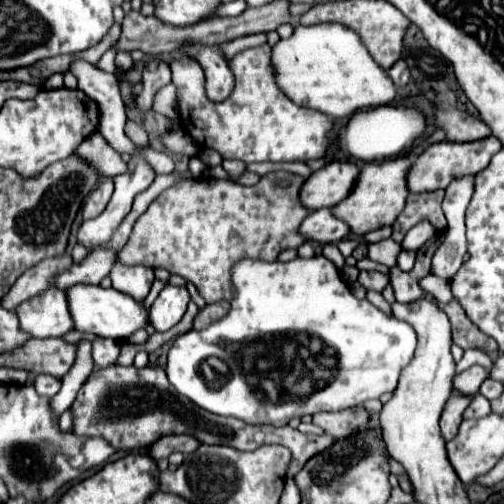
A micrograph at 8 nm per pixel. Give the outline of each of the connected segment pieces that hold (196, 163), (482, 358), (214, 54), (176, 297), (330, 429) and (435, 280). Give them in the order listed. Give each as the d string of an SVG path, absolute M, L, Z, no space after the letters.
M192 157L189 160L189 170L192 176L196 179L208 176L207 166L198 158Z
M466 350L464 356L462 356L462 360L458 362L456 370L457 372L464 372L472 364L480 364L480 366L484 366L488 370L492 368L492 360L488 358L486 352L482 352L482 350Z
M186 46L186 56L196 58L206 74L206 96L210 100L224 100L234 88L234 76L228 68L226 58L220 54L218 46Z
M172 284L164 286L156 302L150 308L150 324L158 332L170 330L172 326L176 326L182 320L188 302L190 302L190 294L186 288L172 286Z
M364 406L340 410L340 412L318 412L312 420L316 426L324 428L326 434L334 438L348 438L364 428L368 428L370 412Z
M431 273L420 280L419 286L424 292L430 293L435 298L438 298L440 302L446 302L448 304L454 298L450 282Z

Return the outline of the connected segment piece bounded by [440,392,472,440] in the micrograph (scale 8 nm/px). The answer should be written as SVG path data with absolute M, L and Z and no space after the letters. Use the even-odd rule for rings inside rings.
M452 392L452 396L448 398L442 418L440 418L440 428L442 428L444 440L452 440L456 436L456 430L462 422L462 412L470 404L470 400L472 400L472 396L464 396L464 394L456 394L456 392Z

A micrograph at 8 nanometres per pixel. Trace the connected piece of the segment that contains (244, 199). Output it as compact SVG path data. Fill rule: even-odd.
M270 172L260 178L254 186L242 186L230 180L214 180L214 178L182 178L178 184L166 188L148 210L136 220L134 230L120 250L120 262L124 264L146 264L150 268L166 268L170 274L180 274L190 280L206 304L214 304L220 300L232 300L232 266L240 258L262 258L276 260L282 250L298 248L304 238L298 234L298 226L308 216L308 210L300 204L298 192L304 184L302 176L290 172ZM286 180L288 186L280 186Z

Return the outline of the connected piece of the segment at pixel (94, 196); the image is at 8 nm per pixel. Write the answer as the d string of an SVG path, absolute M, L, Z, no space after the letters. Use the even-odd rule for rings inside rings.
M104 178L86 198L84 198L84 206L82 206L82 216L88 218L96 218L102 214L102 210L106 208L106 204L110 202L114 184L112 178Z

